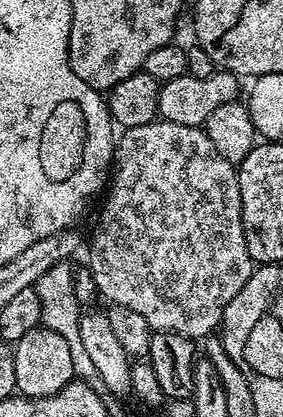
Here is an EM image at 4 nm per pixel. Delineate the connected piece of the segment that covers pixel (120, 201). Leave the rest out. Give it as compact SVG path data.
M154 120L143 124L142 126L130 126L120 131L119 137L115 142L113 152L113 164L111 167L111 177L107 182L107 193L104 195L105 203L101 206L101 215L97 218L97 227L93 230L93 239L89 242L89 259L87 265L91 272L91 276L95 278L97 285L97 293L101 298L106 298L106 303L114 306L122 306L123 308L135 308L135 312L139 312L139 316L143 316L143 320L147 320L150 331L160 332L162 334L178 334L179 336L187 336L194 340L205 340L210 337L220 327L221 317L227 308L227 304L231 304L231 300L235 300L235 296L239 296L239 292L243 288L243 284L247 284L247 280L253 275L255 263L253 257L247 252L247 240L243 232L243 216L241 215L241 197L239 196L239 180L237 179L237 171L234 163L223 160L223 156L219 156L219 152L215 152L215 144L211 144L211 140L205 135L204 129L196 126L184 126L183 124L171 124L164 120Z

